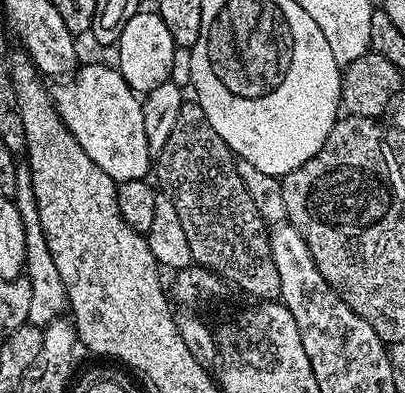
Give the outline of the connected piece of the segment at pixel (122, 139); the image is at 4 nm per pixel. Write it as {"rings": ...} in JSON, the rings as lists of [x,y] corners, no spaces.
{"rings":[[[112,64],[84,65],[72,74],[71,79],[52,90],[53,106],[59,111],[67,131],[75,135],[79,147],[83,147],[83,151],[87,151],[87,155],[91,155],[91,159],[95,159],[113,181],[120,183],[148,178],[151,154],[147,134],[143,132],[142,98],[133,92],[127,79],[123,79]]]}

